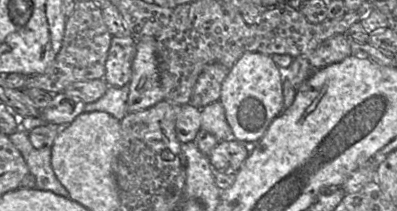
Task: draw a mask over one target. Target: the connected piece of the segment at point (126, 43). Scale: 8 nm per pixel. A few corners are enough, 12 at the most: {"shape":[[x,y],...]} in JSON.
{"shape":[[113,36],[105,64],[108,86],[132,77],[137,40]]}

